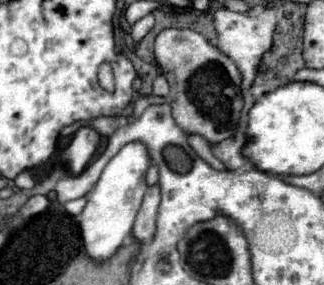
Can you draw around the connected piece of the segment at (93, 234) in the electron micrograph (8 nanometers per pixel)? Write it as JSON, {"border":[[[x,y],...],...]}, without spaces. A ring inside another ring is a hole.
{"border":[[[131,142],[131,144],[123,146],[121,152],[109,160],[99,182],[89,192],[87,206],[77,216],[77,224],[81,228],[85,252],[95,262],[109,260],[131,234],[135,216],[141,208],[141,200],[147,192],[147,184],[145,184],[147,168],[149,168],[147,148],[141,142]]]}

